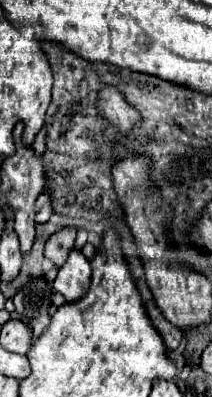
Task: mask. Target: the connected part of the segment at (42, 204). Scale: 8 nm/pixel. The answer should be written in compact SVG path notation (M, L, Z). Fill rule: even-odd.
M44 191L44 193L38 197L38 201L36 201L36 215L34 215L34 221L36 221L36 225L42 225L42 223L46 223L46 221L50 219L50 215L52 215L50 197L48 197L48 193Z

